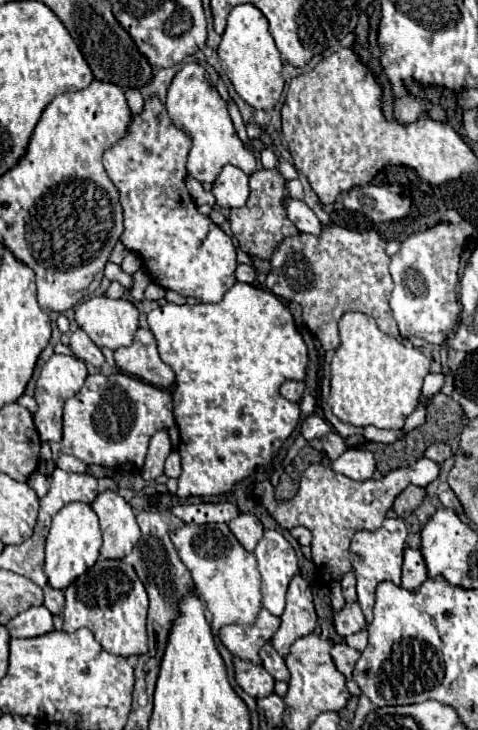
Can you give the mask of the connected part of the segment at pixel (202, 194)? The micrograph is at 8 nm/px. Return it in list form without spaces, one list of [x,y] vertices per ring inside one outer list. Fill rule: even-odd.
[[[187,176],[186,178],[186,187],[191,195],[191,197],[194,199],[194,202],[198,205],[204,205],[207,204],[211,207],[215,205],[215,197],[210,191],[204,190],[202,184],[196,184],[196,180],[194,178],[191,178],[190,176]]]

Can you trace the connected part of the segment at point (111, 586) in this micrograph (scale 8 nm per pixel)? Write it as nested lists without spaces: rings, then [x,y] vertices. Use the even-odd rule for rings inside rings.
[[[99,558],[93,568],[71,582],[65,590],[63,630],[75,632],[77,628],[89,628],[95,640],[115,656],[141,656],[147,654],[147,592],[135,574],[135,570],[123,560]]]

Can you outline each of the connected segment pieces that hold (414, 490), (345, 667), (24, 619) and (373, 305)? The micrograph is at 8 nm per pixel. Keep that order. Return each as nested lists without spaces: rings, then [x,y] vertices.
[[[407,486],[397,498],[395,498],[395,504],[393,504],[393,510],[397,512],[397,516],[401,518],[407,518],[425,498],[425,488],[419,488],[419,486]]]
[[[343,642],[343,644],[335,644],[335,646],[331,648],[331,656],[333,656],[333,660],[335,660],[337,670],[343,672],[347,678],[351,678],[359,654],[361,654],[361,652],[357,652],[355,648],[347,646],[345,642]]]
[[[45,606],[29,608],[7,624],[13,638],[35,638],[53,630],[51,612]]]
[[[323,224],[319,236],[299,232],[277,244],[265,286],[273,294],[295,300],[303,308],[305,326],[319,338],[325,350],[335,350],[341,344],[337,324],[345,312],[369,314],[375,318],[381,332],[399,338],[389,308],[393,280],[385,246],[387,240],[375,230],[355,232],[337,224]]]

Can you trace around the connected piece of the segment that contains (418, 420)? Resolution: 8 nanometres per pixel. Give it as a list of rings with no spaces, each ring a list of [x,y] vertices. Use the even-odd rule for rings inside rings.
[[[419,406],[419,408],[415,408],[415,410],[413,410],[413,412],[407,416],[403,430],[405,430],[405,432],[411,432],[413,428],[421,426],[421,424],[425,422],[425,414],[427,414],[427,408],[425,408],[425,406]]]

